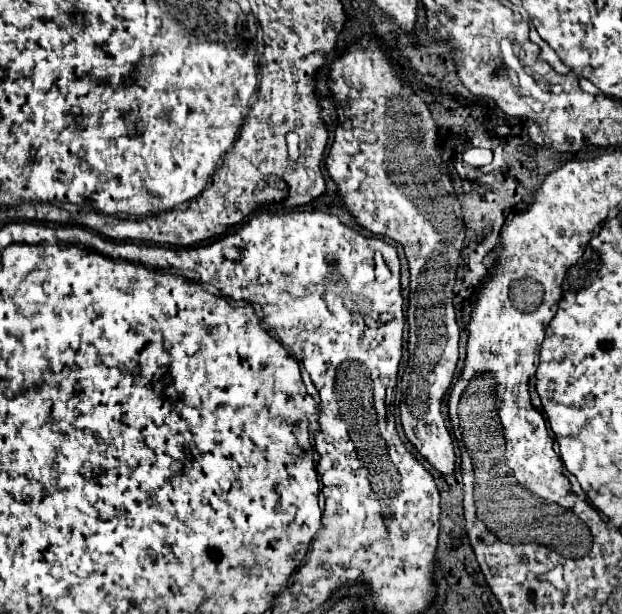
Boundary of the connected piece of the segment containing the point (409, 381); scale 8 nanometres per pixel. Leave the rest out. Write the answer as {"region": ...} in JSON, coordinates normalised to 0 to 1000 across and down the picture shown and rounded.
{"region":[[[584,59],[574,72],[561,75],[532,103],[529,143],[542,169],[545,202],[539,212],[537,231],[523,261],[529,287],[539,293],[551,329],[574,362],[600,378],[648,401],[658,440],[661,440],[661,476],[658,476],[658,590],[645,612],[648,655],[641,661],[645,694],[658,720],[677,736],[690,756],[709,772],[725,772],[732,762],[732,736],[715,681],[709,674],[709,655],[722,635],[735,596],[738,567],[738,531],[728,505],[728,459],[738,433],[738,414],[748,388],[748,365],[741,336],[728,313],[725,293],[706,257],[699,228],[703,205],[696,195],[674,192],[661,182],[661,163],[648,147],[641,127],[629,117],[622,91],[613,85],[609,68],[596,59]]]}

